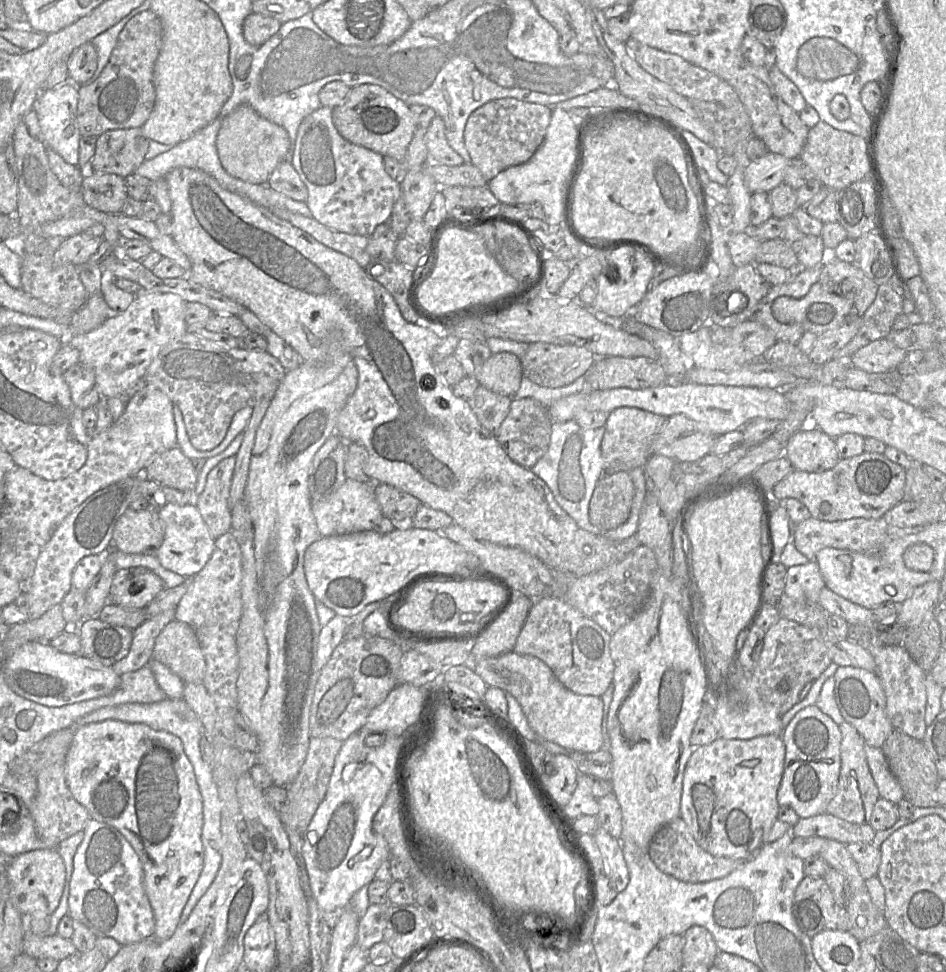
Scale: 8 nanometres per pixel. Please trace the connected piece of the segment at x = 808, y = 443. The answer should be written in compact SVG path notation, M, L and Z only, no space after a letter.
M815 424L795 432L784 446L783 455L796 470L820 473L832 469L840 460L835 438Z

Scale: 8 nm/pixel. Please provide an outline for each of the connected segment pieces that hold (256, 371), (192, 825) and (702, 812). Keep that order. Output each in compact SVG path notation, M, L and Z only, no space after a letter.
M186 333L162 349L146 370L142 385L156 387L165 393L180 409L193 447L210 451L223 441L237 411L253 407L262 399L273 398L286 372L266 351L230 348Z
M105 720L90 723L78 728L65 758L66 782L75 799L88 811L92 819L115 827L127 839L137 853L143 870L143 885L152 907L155 919L153 938L159 941L169 939L177 927L192 889L198 881L204 866L204 847L202 843L203 800L196 781L193 766L187 757L179 737L166 731L156 730L142 723L127 723L118 720Z
M778 734L747 740L718 736L710 744L694 747L684 770L680 816L700 847L718 857L749 859L766 844L766 837L778 815L777 791L784 758L785 745Z

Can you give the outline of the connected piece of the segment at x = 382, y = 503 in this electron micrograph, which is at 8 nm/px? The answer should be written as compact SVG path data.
M375 483L374 493L384 517L389 518L396 528L411 527L410 521L422 505L416 497L384 483Z

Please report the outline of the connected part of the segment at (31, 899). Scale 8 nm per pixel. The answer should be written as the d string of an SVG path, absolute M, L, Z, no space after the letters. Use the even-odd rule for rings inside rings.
M57 848L35 849L11 858L7 867L12 901L22 916L51 915L63 894L66 870Z

